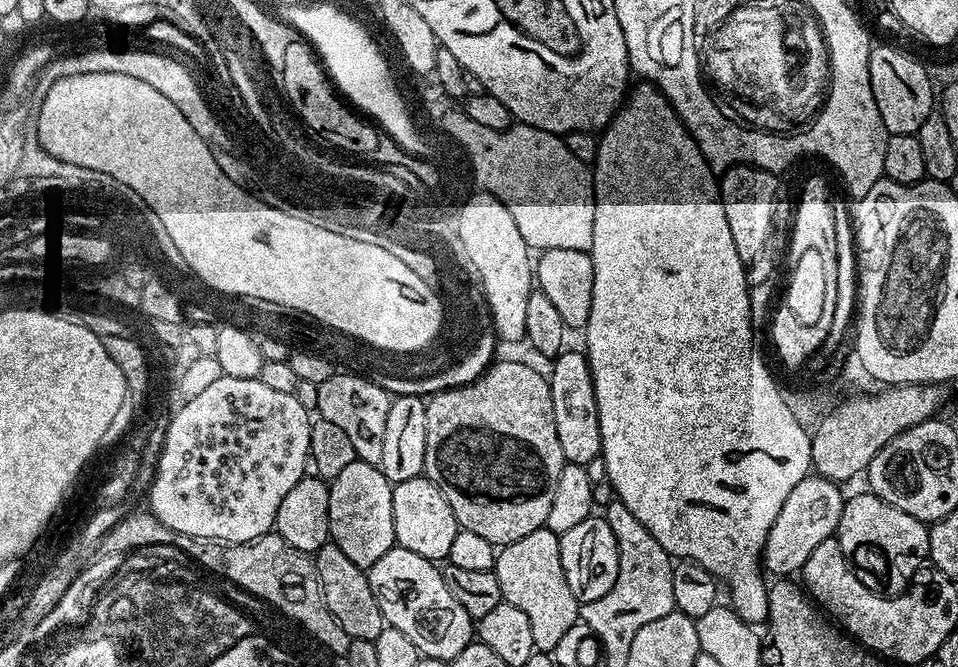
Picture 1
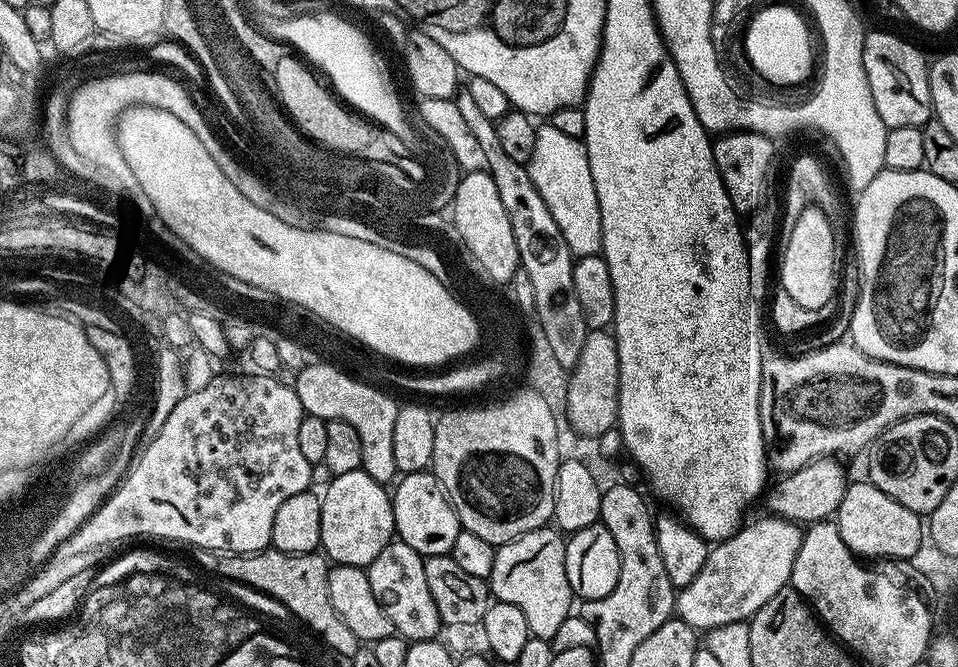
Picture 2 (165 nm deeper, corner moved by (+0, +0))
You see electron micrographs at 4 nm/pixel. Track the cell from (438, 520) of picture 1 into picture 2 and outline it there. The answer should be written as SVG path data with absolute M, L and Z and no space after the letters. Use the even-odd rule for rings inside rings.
M431 470L405 472L395 481L392 497L392 513L396 523L395 535L410 550L425 558L449 555L454 546L454 538L461 532L460 519L452 508L444 487L436 480Z

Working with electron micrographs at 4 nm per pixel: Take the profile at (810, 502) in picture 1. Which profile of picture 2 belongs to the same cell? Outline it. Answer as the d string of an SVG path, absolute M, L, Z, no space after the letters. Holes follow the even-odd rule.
M765 515L765 520L756 520L745 523L739 532L732 535L729 540L719 541L715 546L709 547L708 557L694 582L690 586L679 589L676 597L675 615L686 621L690 627L697 630L707 630L726 626L730 622L749 621L752 615L778 590L782 590L792 579L794 558L798 558L798 550L804 541L804 532L801 525L792 520L784 520L781 516Z

